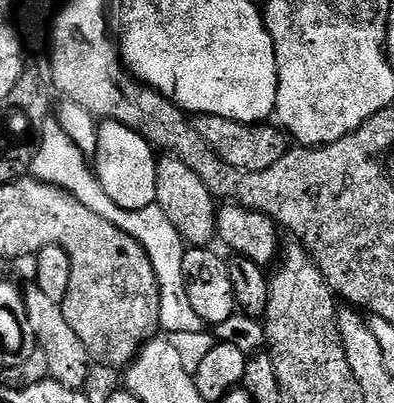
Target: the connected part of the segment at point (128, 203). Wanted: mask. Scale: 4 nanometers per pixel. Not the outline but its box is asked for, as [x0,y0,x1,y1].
[93,121,156,209]

